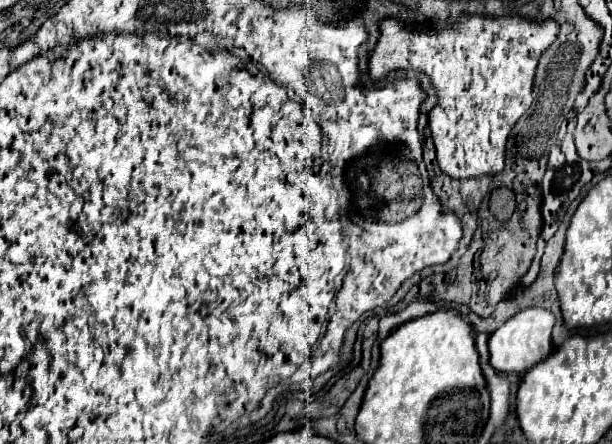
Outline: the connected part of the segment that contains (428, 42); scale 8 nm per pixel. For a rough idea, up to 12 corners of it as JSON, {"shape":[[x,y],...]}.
{"shape":[[554,20],[380,24],[370,78],[422,70],[440,170],[504,170]]}

